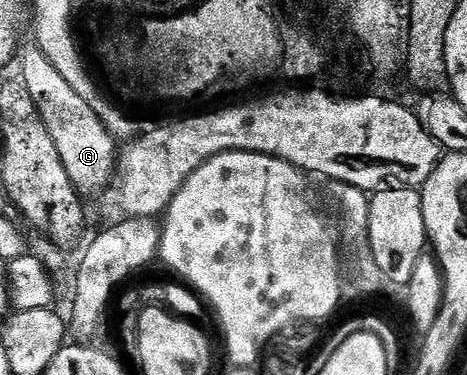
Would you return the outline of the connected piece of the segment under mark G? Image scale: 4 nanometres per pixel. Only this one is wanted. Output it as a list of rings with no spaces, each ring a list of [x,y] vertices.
[[[31,46],[22,56],[23,52],[19,57],[19,79],[30,90],[30,98],[34,98],[34,106],[38,106],[38,114],[42,122],[46,122],[46,130],[50,130],[50,138],[54,138],[54,146],[58,146],[58,154],[62,158],[62,166],[66,166],[66,174],[77,186],[107,185],[113,179],[116,169],[117,141],[103,128],[94,110],[70,88],[69,83],[62,78],[40,48]]]

